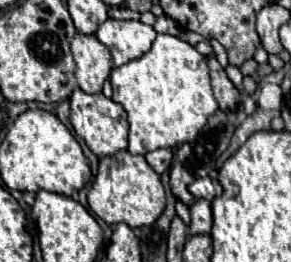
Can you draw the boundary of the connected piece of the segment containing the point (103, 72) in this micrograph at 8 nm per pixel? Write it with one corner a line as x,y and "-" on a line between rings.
75,35
71,43
73,59
75,59
75,77
77,85
85,93
101,93
103,83
111,75
109,49
99,43
95,35

